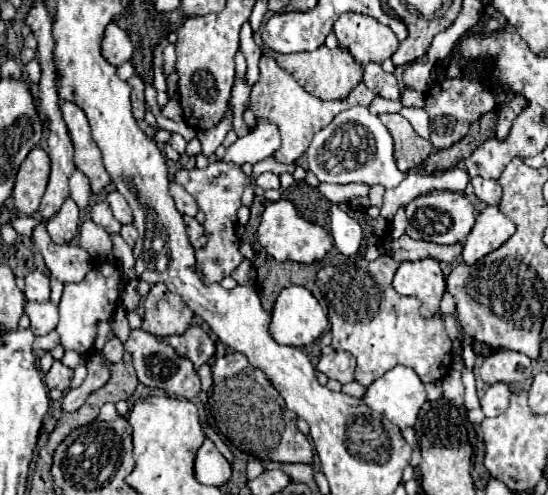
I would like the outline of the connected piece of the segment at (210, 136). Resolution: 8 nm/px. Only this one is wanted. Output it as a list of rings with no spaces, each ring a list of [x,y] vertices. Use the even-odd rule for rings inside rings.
[[[230,110],[226,112],[226,118],[214,128],[214,130],[204,130],[204,132],[198,132],[198,140],[202,144],[202,154],[206,158],[210,158],[216,148],[222,144],[224,136],[230,132]]]

